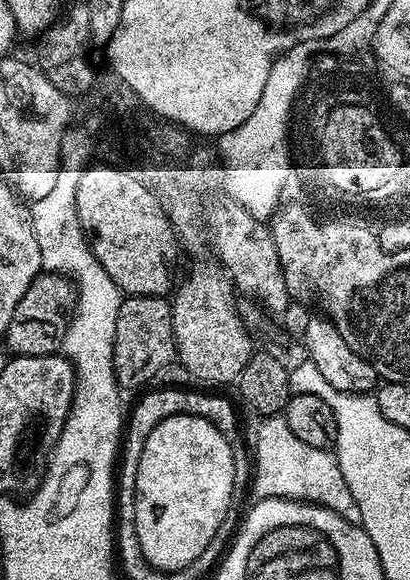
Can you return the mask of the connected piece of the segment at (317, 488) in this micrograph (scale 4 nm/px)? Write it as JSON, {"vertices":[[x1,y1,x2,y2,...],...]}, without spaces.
{"vertices":[[266,417,258,427,258,444,252,447,252,491,258,499,296,499,300,503,314,503,317,507,327,507,349,523,361,524,360,509,356,505,356,497,352,497,352,489,348,489,348,481,344,481,344,473,340,473,338,456,333,450,312,449,312,445,304,445,292,429,288,429,285,418]]}

